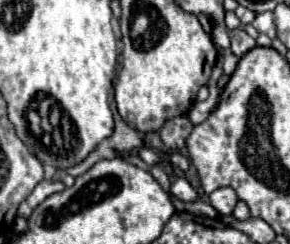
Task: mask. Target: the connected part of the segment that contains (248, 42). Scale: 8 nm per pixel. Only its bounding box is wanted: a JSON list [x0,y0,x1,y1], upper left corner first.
[230,29,256,57]

